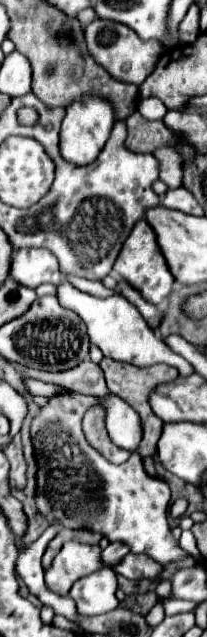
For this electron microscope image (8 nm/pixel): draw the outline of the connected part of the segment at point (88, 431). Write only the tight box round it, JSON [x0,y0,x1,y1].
[83,406,129,464]

